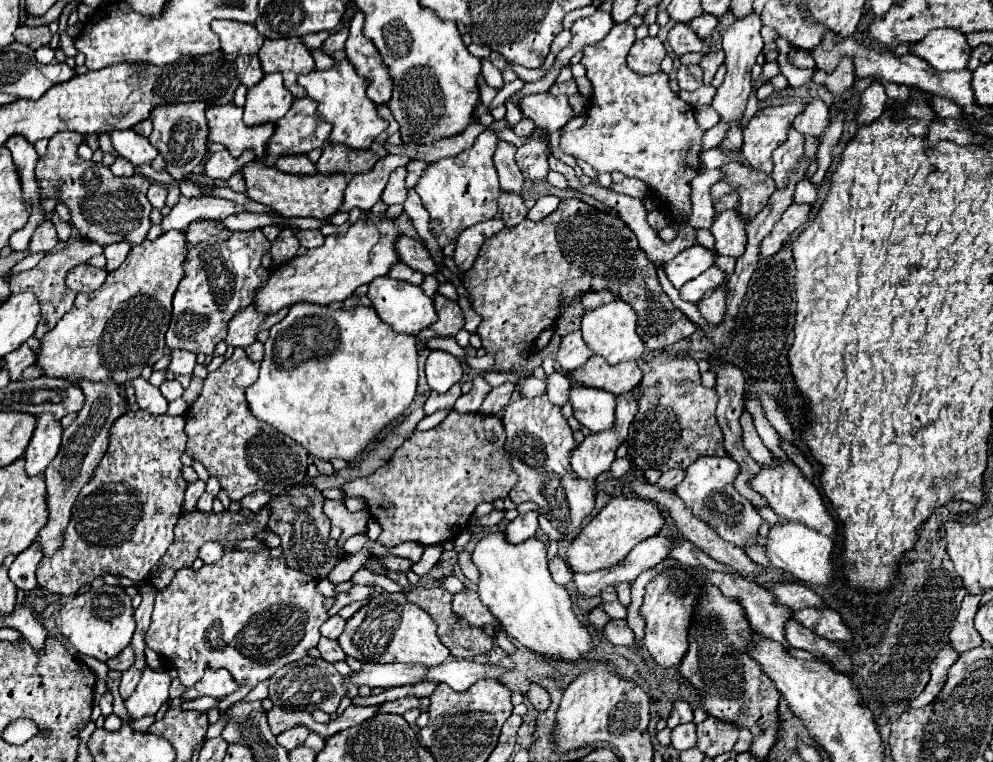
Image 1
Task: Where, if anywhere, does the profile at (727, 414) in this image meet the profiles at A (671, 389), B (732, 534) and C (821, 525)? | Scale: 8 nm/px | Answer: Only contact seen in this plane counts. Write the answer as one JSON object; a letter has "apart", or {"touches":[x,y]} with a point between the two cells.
{"A":{"touches":[718,422]},"B":{"touches":[734,482]},"C":{"touches":[756,490]}}

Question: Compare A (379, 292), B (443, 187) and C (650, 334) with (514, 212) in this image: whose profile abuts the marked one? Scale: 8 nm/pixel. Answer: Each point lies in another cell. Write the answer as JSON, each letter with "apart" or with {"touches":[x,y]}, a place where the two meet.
{"A":"apart","B":{"touches":[497,200]},"C":{"touches":[516,224]}}

